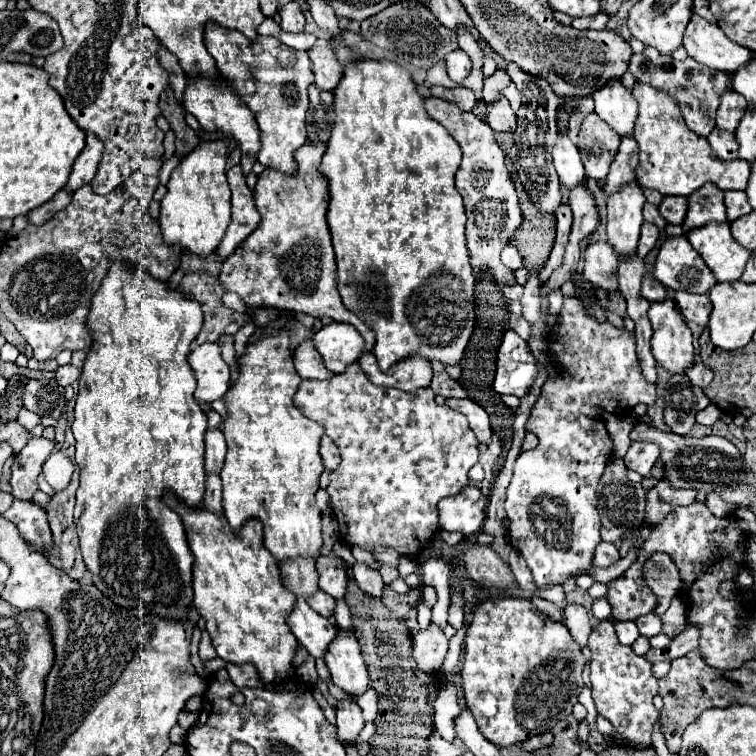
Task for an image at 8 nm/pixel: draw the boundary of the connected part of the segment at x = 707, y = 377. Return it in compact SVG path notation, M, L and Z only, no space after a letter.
M694 363L694 365L690 365L688 369L686 369L686 375L690 377L690 381L694 383L694 385L698 385L698 387L708 387L708 383L712 381L712 371L708 369L708 367L704 367L702 363Z

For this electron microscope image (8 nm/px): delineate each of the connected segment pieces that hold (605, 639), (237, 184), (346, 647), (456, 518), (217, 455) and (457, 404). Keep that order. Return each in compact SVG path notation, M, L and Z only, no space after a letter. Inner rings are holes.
M600 621L600 625L590 633L588 647L592 651L592 699L598 715L606 717L614 729L630 741L630 747L646 749L652 741L652 727L658 721L658 709L652 705L652 697L658 693L658 679L652 677L652 665L646 657L638 657L632 647L618 641L612 621Z
M236 165L226 173L232 189L232 223L228 225L224 241L216 249L216 253L222 259L230 257L230 253L258 227L258 209L254 205L254 191L246 185L242 169Z
M338 627L338 637L330 641L324 661L334 685L338 685L346 693L358 697L368 689L370 679L354 631L342 631Z
M466 487L454 497L444 497L438 503L440 529L460 531L466 537L478 533L486 517L486 505L486 497L476 487Z
M218 427L208 429L206 437L204 437L204 443L206 443L206 451L204 451L204 463L206 465L204 467L208 471L220 473L224 457L226 457L226 441L224 441L222 431Z
M446 399L446 405L450 409L454 409L454 411L460 411L462 415L466 415L466 419L470 423L470 429L474 431L474 435L476 435L476 439L480 443L488 443L490 441L490 437L492 437L490 417L480 405L476 405L470 399Z

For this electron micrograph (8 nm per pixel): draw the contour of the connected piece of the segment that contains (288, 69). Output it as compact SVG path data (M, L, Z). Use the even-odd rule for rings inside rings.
M210 21L204 31L204 41L220 73L226 77L226 81L230 81L230 85L234 85L240 99L244 99L248 109L254 113L254 119L258 121L258 161L264 167L280 169L288 175L296 173L294 151L306 143L308 85L314 81L308 53L292 49L280 43L276 37L258 35L254 41L250 41L242 33L224 29Z

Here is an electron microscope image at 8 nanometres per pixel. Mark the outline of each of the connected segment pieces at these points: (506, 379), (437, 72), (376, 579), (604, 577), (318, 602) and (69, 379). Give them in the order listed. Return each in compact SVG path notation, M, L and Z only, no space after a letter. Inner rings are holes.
M506 331L502 341L500 341L500 347L498 347L498 355L496 355L496 377L494 377L494 383L492 383L492 389L500 395L508 393L508 395L516 395L516 397L524 397L530 389L530 385L534 383L538 375L538 369L536 369L536 361L530 353L530 347L524 339L520 339L514 331Z
M440 61L438 65L434 65L432 69L428 69L428 81L430 85L444 85L444 87L458 87L446 73L446 65L444 61Z
M354 563L352 565L352 575L358 583L358 587L372 597L380 597L382 589L384 589L384 581L380 577L378 567L372 567L368 563Z
M630 547L628 555L626 555L623 559L620 559L615 565L608 568L593 567L586 571L586 573L592 575L594 580L597 582L608 583L618 578L630 567L630 565L632 565L632 561L636 559L636 553L638 553L638 549L636 549L636 547Z
M318 591L318 593L310 595L306 601L308 601L308 605L310 605L316 613L320 613L322 617L332 617L332 609L334 609L334 605L336 605L336 599L330 597L328 593Z
M62 365L62 367L56 369L56 381L58 381L58 385L62 385L62 387L72 385L78 377L80 377L80 371L78 371L74 365Z

